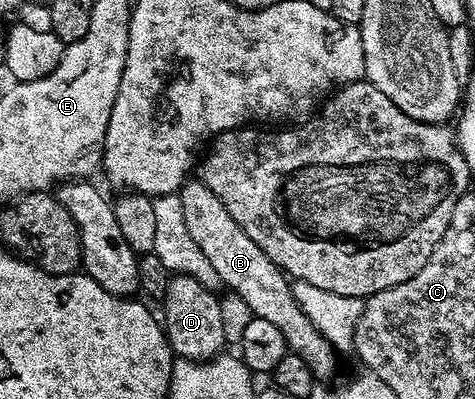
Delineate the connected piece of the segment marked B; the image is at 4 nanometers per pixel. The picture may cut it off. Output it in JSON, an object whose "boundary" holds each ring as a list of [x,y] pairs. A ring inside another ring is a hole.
{"boundary":[[[185,180],[178,194],[187,230],[199,250],[206,255],[210,266],[218,271],[221,286],[241,296],[253,317],[261,317],[274,323],[274,327],[282,331],[282,339],[286,339],[288,352],[298,355],[298,359],[303,359],[317,382],[331,382],[328,380],[336,373],[338,354],[326,339],[326,335],[322,335],[322,331],[318,331],[318,327],[310,323],[306,311],[298,307],[292,291],[293,282],[288,274],[269,259],[266,251],[262,251],[262,247],[258,247],[258,243],[254,243],[254,239],[250,239],[250,235],[246,235],[246,231],[242,231],[238,223],[234,223],[234,215],[226,211],[222,199],[218,199],[218,195],[214,195],[214,191],[210,191],[210,187],[206,187],[203,181]]]}

